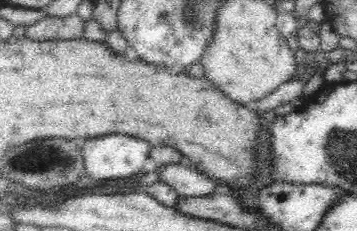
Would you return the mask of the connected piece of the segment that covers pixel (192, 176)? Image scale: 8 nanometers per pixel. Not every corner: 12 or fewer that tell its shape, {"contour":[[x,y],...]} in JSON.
{"contour":[[185,165],[155,170],[183,197],[209,195],[215,180]]}

